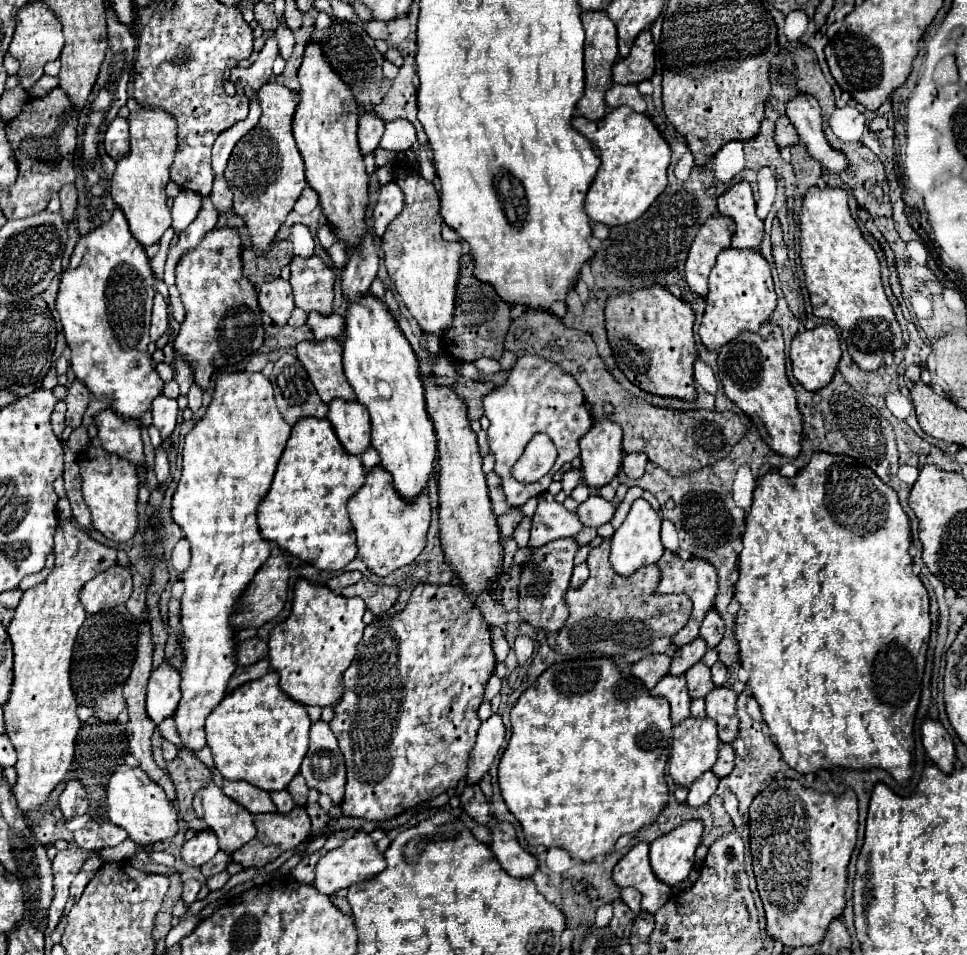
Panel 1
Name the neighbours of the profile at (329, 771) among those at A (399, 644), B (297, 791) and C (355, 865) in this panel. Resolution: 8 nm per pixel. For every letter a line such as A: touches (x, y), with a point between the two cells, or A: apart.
A: touches (343, 759)
B: touches (304, 780)
C: apart

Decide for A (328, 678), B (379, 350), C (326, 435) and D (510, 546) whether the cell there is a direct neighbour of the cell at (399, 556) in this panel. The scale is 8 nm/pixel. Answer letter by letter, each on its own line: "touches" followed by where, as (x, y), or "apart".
A: apart
B: touches (395, 488)
C: touches (349, 515)
D: apart

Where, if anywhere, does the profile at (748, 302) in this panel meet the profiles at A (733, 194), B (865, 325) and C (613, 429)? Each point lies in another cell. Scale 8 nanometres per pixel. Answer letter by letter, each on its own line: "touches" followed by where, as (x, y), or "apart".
A: touches (744, 249)
B: apart
C: apart

